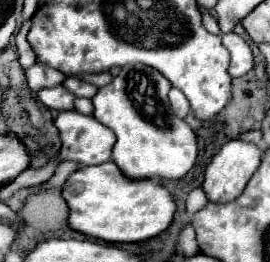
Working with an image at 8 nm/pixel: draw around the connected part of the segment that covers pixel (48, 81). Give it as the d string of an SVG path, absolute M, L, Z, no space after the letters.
M34 64L32 68L26 70L26 78L28 78L28 86L32 92L38 92L42 88L54 88L58 86L66 76L60 74L58 70L44 66L44 64Z

